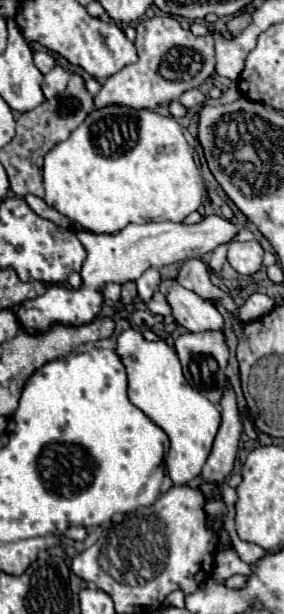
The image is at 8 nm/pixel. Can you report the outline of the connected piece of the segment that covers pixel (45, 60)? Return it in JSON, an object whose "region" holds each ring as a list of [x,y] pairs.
{"region":[[[39,51],[39,53],[35,53],[35,65],[37,65],[37,69],[41,73],[49,73],[55,67],[55,61],[53,61],[53,57],[49,53]]]}

